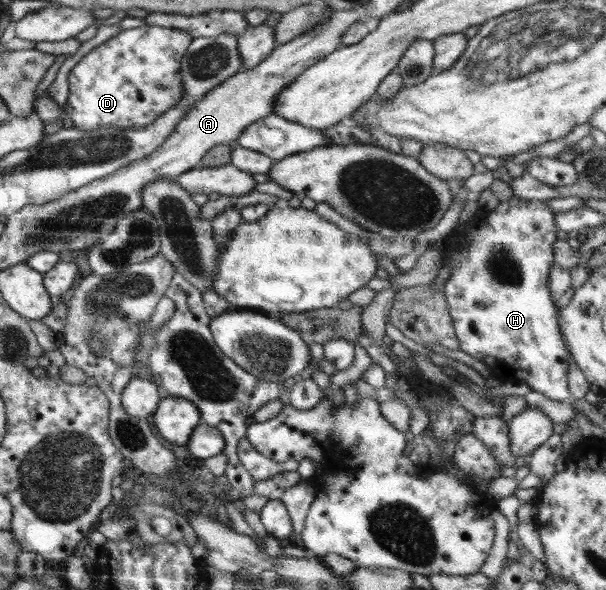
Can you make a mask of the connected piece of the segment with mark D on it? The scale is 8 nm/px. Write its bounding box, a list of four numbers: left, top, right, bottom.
[63,24,193,130]

